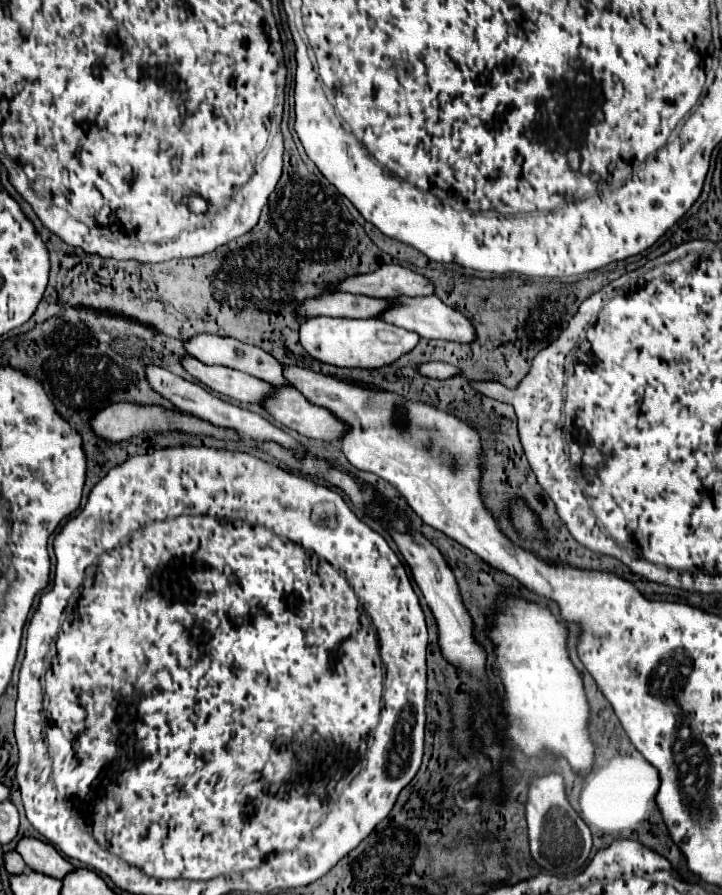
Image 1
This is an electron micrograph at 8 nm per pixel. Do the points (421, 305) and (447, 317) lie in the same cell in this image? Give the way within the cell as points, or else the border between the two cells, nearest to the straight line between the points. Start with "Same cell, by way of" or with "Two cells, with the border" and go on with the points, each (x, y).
Same cell, by way of (434, 305)

